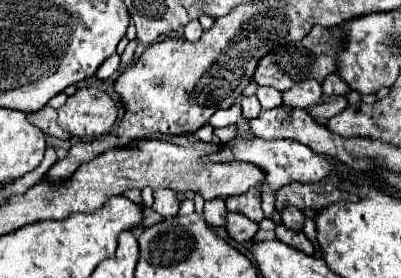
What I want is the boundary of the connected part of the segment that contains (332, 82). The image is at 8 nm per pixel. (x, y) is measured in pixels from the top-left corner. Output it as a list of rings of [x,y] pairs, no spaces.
[[[329,74],[329,78],[321,84],[321,88],[323,88],[323,94],[325,96],[331,96],[331,94],[343,96],[343,94],[349,92],[349,86],[337,74]]]

